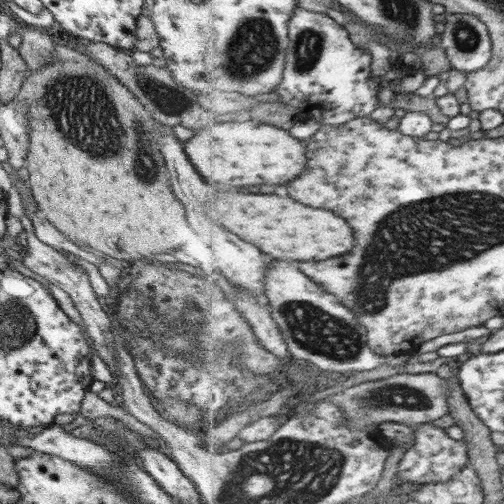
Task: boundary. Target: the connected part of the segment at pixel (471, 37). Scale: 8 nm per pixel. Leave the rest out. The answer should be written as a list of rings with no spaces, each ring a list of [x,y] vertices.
[[[449,14],[442,34],[442,47],[456,70],[472,73],[494,59],[489,27],[472,14]]]

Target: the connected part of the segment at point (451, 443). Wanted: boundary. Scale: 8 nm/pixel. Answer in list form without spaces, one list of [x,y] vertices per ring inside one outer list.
[[[432,421],[421,424],[417,429],[416,439],[415,446],[406,452],[405,457],[399,463],[398,475],[406,477],[408,481],[420,484],[448,482],[460,470],[472,465],[469,442],[464,442],[462,439],[454,440],[446,432],[446,428],[439,428]]]

